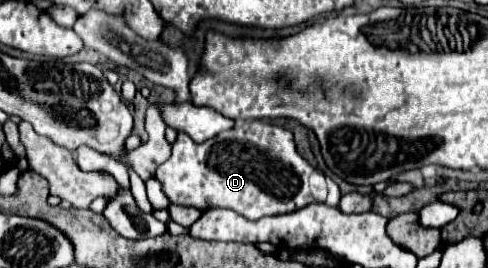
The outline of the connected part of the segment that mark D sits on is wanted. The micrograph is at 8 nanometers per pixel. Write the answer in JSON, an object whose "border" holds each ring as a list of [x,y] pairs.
{"border":[[[241,120],[231,130],[219,132],[215,138],[209,138],[201,144],[193,142],[185,132],[179,132],[173,144],[171,158],[157,168],[157,180],[161,182],[163,192],[173,204],[193,206],[201,212],[213,208],[229,208],[249,220],[259,220],[263,216],[295,212],[303,206],[317,202],[309,190],[309,176],[313,172],[315,168],[297,152],[293,134],[289,130],[267,124],[263,120]]]}

